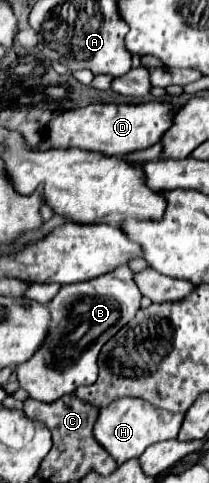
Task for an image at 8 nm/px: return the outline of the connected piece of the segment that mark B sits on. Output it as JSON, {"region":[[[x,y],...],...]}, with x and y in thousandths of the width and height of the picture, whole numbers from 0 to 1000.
{"region":[[[569,553],[464,578],[301,590],[244,627],[244,681],[196,723],[110,756],[81,760],[100,805],[158,826],[263,830],[311,814],[349,814],[378,797],[435,797],[464,789],[464,735],[483,718],[608,673],[675,636],[675,602],[636,582],[646,565],[617,553]]]}

